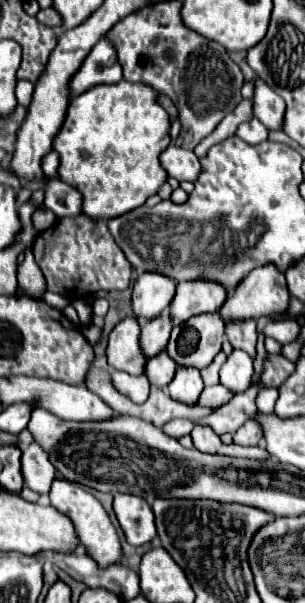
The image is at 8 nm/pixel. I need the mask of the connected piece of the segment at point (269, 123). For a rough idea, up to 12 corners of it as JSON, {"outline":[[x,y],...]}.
{"outline":[[255,79],[255,117],[283,129],[285,101]]}

